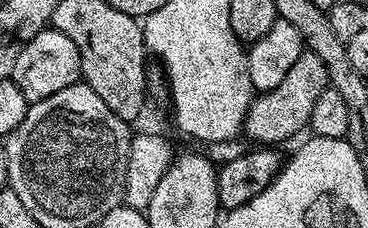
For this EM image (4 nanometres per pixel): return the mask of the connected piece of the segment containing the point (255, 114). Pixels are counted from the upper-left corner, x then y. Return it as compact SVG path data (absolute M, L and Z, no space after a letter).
M309 52L297 56L293 68L289 68L285 80L281 80L277 88L262 91L258 96L252 97L242 129L245 138L247 134L248 140L251 141L248 143L271 148L279 144L275 142L283 142L294 134L302 135L308 129L313 116L313 100L317 100L317 96L321 96L321 92L326 89L328 84L325 64L321 64L321 60Z

